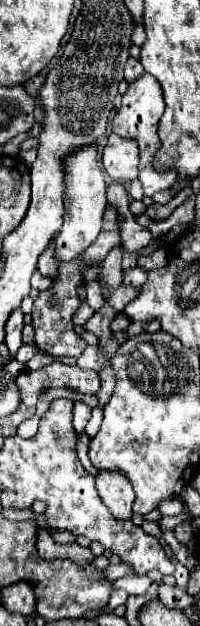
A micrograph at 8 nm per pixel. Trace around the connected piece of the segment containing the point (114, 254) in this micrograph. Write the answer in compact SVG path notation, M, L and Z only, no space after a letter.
M114 246L110 250L110 254L104 258L102 262L102 270L100 270L100 282L104 282L110 288L118 288L122 284L122 246Z

